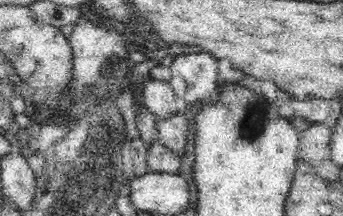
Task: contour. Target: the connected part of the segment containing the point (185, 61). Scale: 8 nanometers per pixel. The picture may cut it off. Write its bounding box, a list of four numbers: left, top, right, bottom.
[169,53,218,106]

